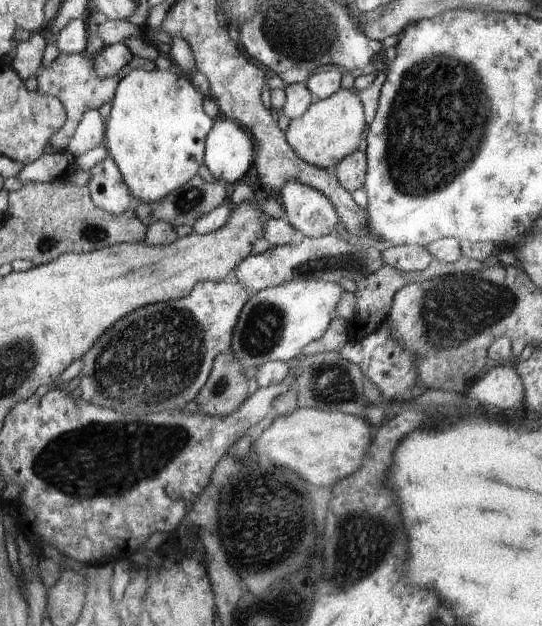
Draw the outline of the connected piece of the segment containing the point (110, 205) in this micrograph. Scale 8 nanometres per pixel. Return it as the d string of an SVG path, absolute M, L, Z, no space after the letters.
M109 156L94 166L90 172L89 192L92 203L101 210L120 215L128 209L132 196L122 181L122 176Z

